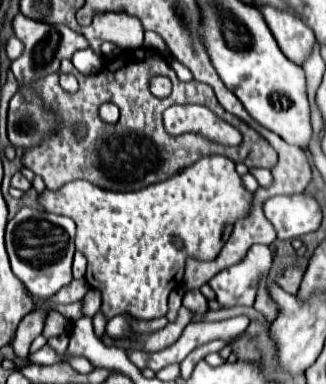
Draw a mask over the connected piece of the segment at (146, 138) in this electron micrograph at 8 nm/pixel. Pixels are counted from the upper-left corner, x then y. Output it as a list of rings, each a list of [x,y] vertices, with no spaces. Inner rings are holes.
[[[135,49],[135,51],[123,51],[119,57],[111,59],[105,69],[97,75],[83,75],[79,73],[73,63],[63,61],[61,69],[53,75],[47,75],[47,79],[41,81],[33,81],[27,85],[31,91],[35,91],[45,105],[55,109],[55,115],[59,117],[59,121],[63,121],[63,129],[59,129],[59,133],[51,133],[51,137],[47,137],[45,145],[37,145],[31,149],[25,149],[23,153],[23,167],[31,169],[35,175],[41,175],[45,181],[45,187],[49,191],[57,191],[61,189],[65,183],[75,181],[75,179],[85,179],[101,189],[109,189],[109,191],[129,191],[129,189],[139,189],[143,185],[151,185],[151,183],[159,183],[169,179],[171,175],[175,175],[177,171],[193,165],[199,157],[203,155],[227,155],[231,161],[235,163],[245,163],[249,169],[251,167],[265,167],[271,169],[277,163],[277,153],[275,149],[255,131],[251,129],[245,121],[239,121],[235,115],[227,113],[213,89],[205,83],[199,81],[189,81],[183,83],[175,77],[175,73],[171,73],[171,67],[167,65],[167,61],[153,49]],[[61,73],[73,73],[79,81],[79,91],[77,93],[65,93],[59,87],[59,75]],[[153,75],[167,75],[173,83],[173,93],[167,99],[157,99],[151,95],[149,91],[149,79]],[[111,101],[121,109],[121,117],[115,125],[107,125],[99,119],[99,105]],[[189,103],[199,103],[209,107],[211,111],[215,111],[221,119],[225,119],[227,123],[231,123],[233,127],[237,127],[243,135],[241,145],[237,147],[219,147],[199,135],[179,135],[179,137],[171,137],[165,133],[165,129],[161,129],[161,115],[169,105],[189,105]],[[83,121],[87,125],[87,137],[83,141],[77,141],[73,135],[73,129],[69,127],[69,123],[77,123]]]

